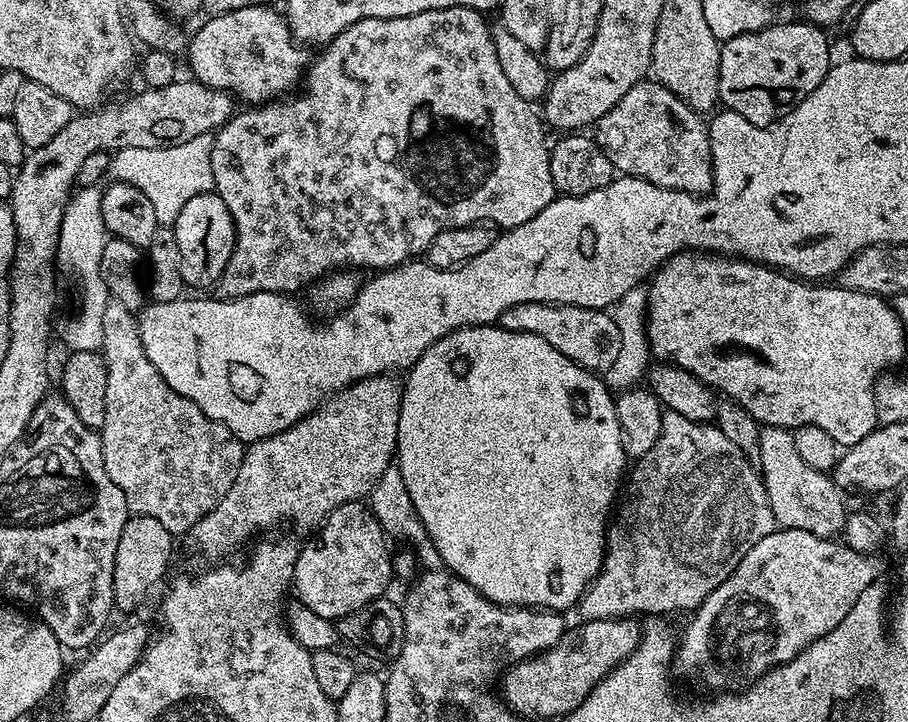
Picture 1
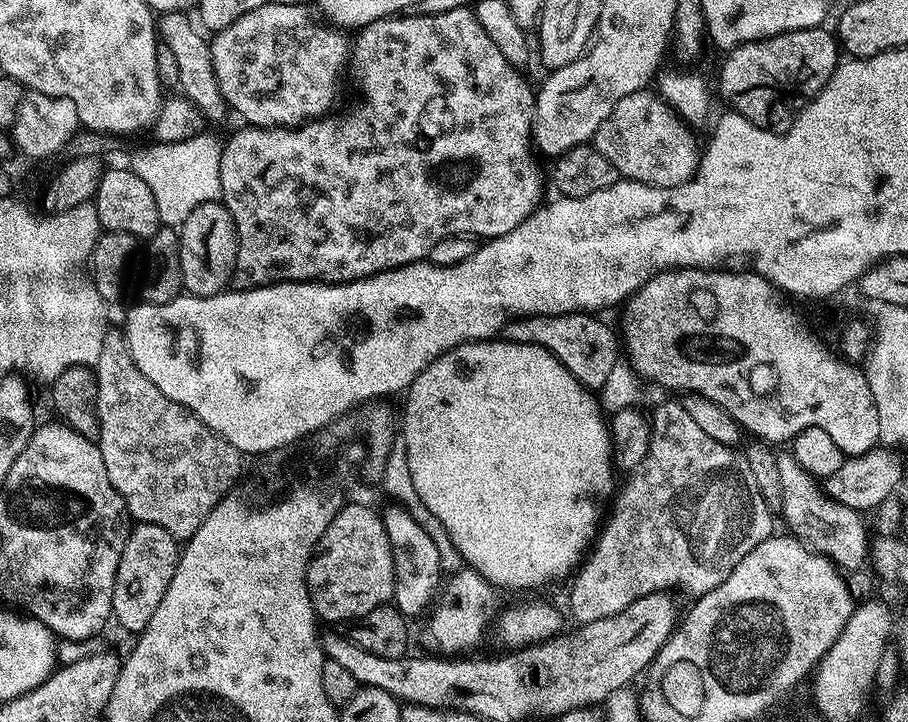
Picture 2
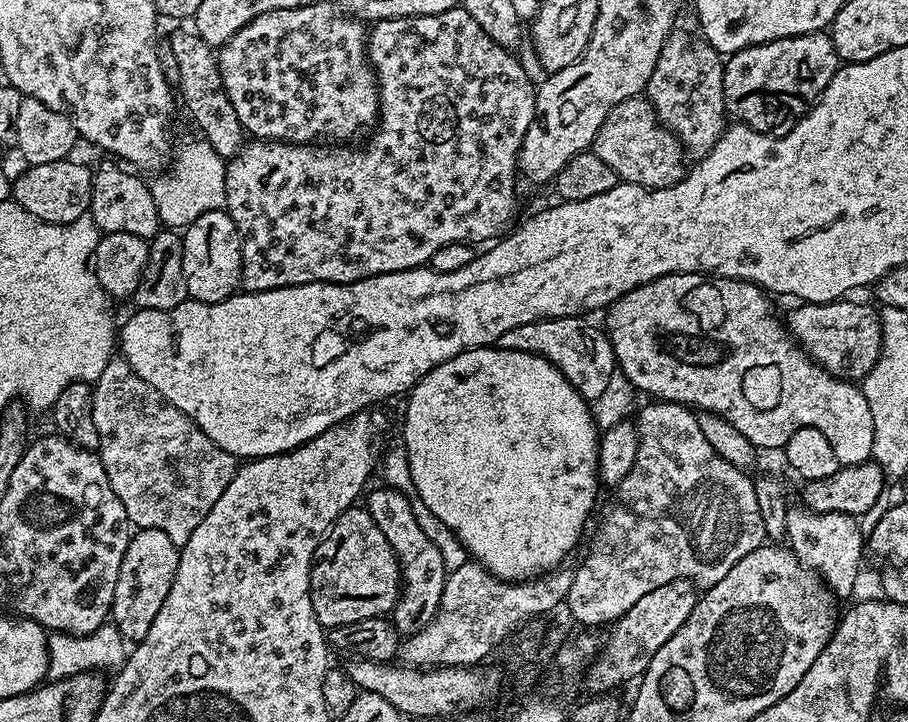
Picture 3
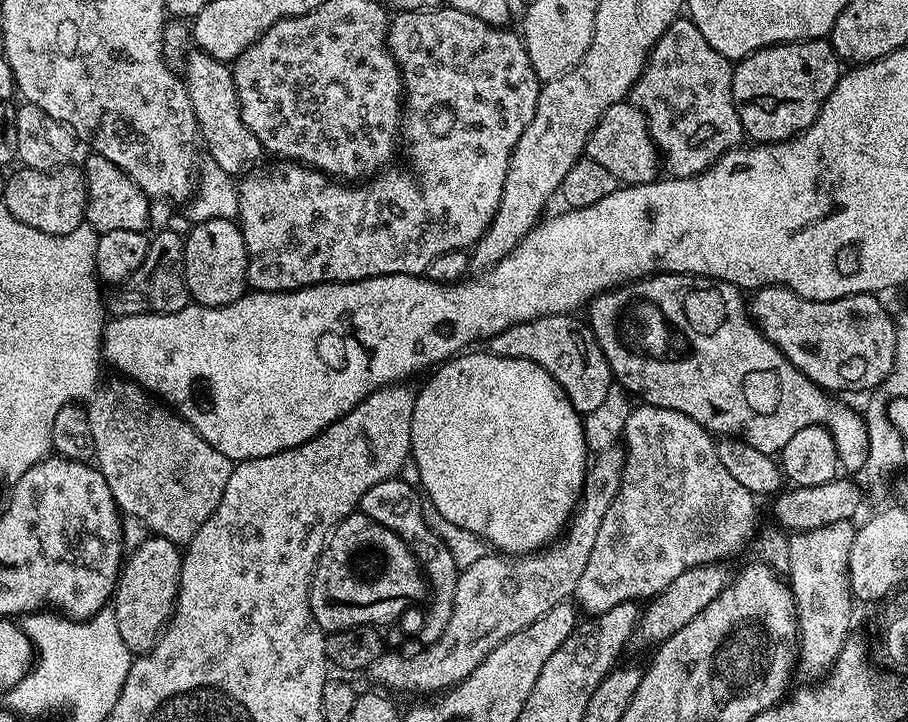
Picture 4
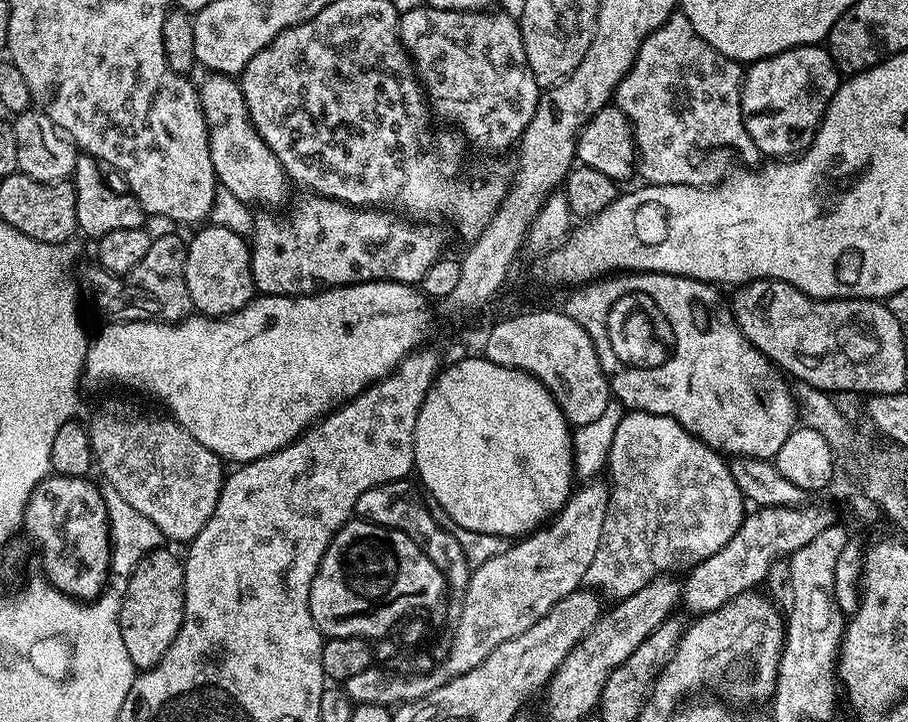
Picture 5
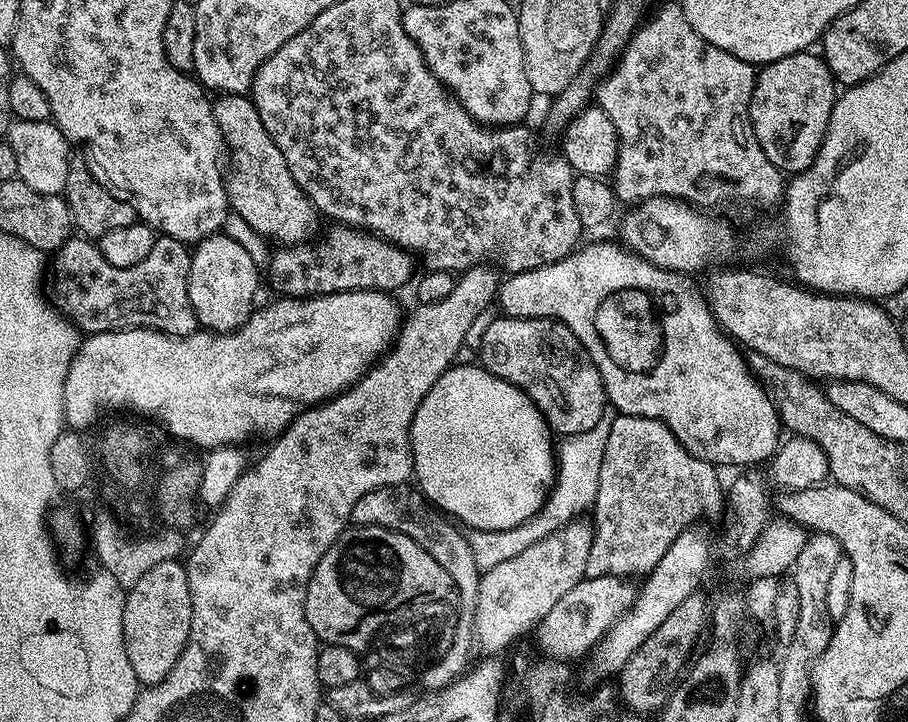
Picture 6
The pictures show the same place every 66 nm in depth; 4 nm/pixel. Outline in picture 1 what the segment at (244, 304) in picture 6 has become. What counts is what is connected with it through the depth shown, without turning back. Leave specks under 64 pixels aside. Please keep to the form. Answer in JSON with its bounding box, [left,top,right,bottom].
[174,191,236,285]

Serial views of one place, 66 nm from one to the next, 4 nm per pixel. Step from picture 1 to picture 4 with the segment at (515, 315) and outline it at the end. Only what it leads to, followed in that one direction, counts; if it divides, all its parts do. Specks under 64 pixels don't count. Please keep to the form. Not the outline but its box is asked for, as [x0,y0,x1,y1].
[487,314,614,412]

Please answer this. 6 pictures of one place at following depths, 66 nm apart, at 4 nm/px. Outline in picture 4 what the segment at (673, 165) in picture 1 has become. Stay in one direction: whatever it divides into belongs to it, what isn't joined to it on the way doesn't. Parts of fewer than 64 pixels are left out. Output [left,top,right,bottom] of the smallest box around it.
[586,102,662,186]

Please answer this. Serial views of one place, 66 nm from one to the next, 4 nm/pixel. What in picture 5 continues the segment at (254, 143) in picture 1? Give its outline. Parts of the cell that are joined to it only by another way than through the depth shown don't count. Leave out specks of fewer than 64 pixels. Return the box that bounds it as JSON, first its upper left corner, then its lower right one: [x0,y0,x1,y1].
[250,6,542,296]

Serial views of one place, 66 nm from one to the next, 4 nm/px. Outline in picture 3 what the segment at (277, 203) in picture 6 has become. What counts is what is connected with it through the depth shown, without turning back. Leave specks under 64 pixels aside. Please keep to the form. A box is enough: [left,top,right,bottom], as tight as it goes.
[170,31,246,158]

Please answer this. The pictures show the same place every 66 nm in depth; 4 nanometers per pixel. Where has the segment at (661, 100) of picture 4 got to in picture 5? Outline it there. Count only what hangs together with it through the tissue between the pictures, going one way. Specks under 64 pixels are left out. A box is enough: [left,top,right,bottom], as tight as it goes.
[614,14,752,184]

